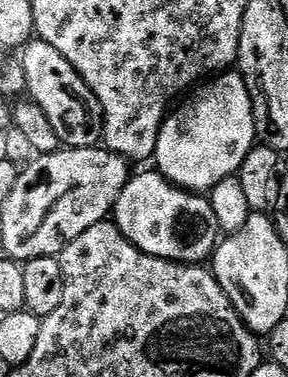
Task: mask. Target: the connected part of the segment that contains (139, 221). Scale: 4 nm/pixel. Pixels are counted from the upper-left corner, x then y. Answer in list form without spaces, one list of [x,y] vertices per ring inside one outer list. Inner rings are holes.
[[[157,171],[136,172],[121,191],[113,214],[113,223],[131,244],[154,257],[177,261],[181,265],[206,262],[221,240],[221,230],[213,207],[206,196],[180,189]]]

